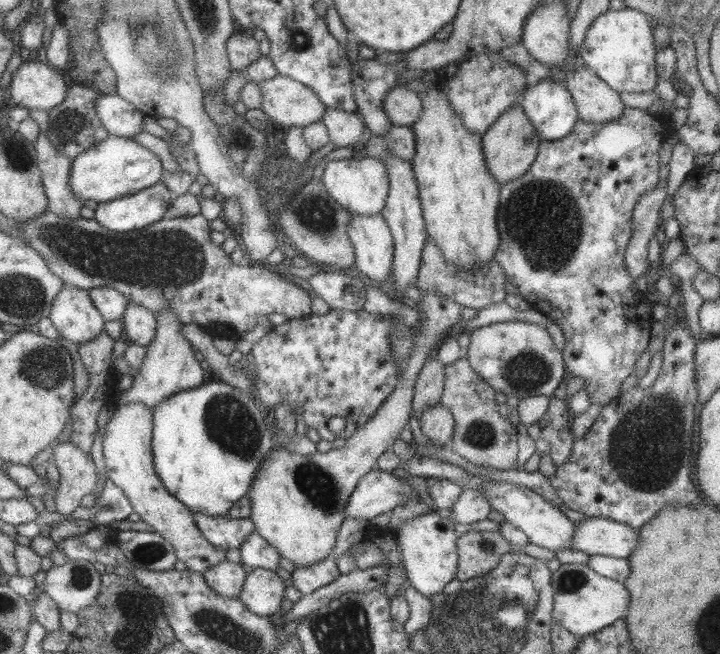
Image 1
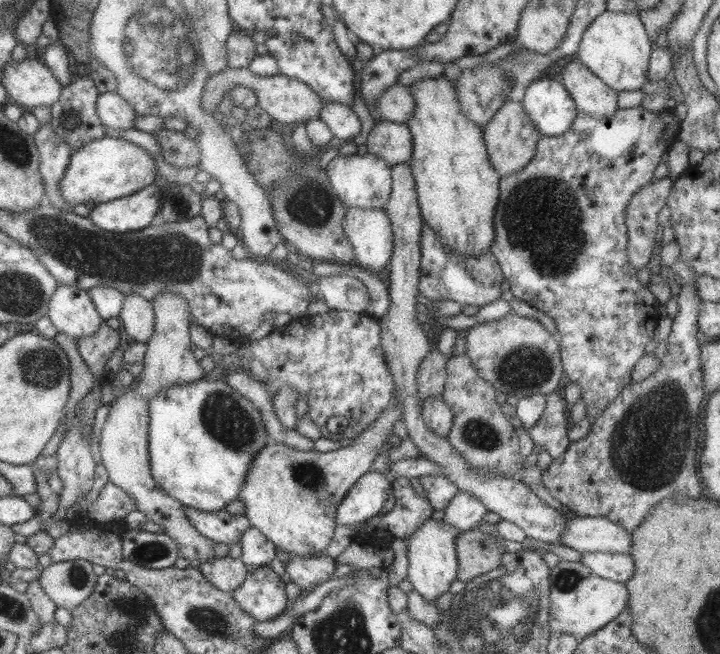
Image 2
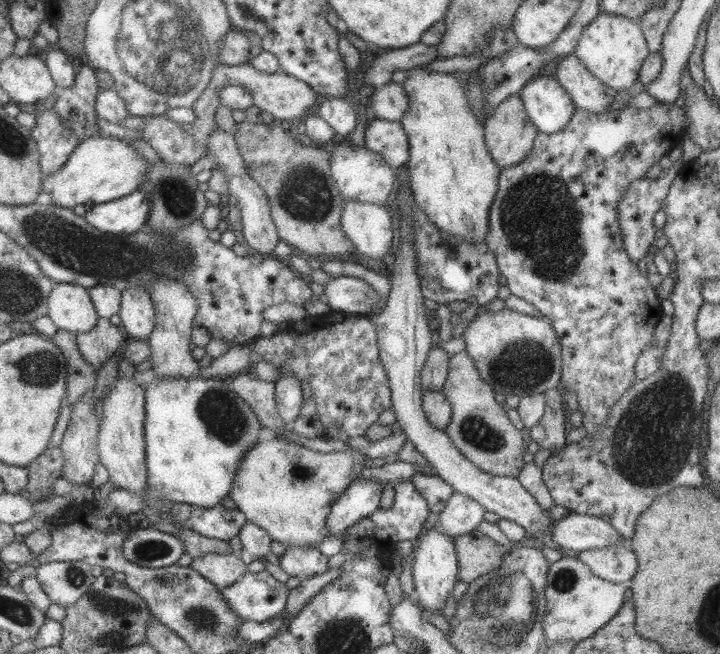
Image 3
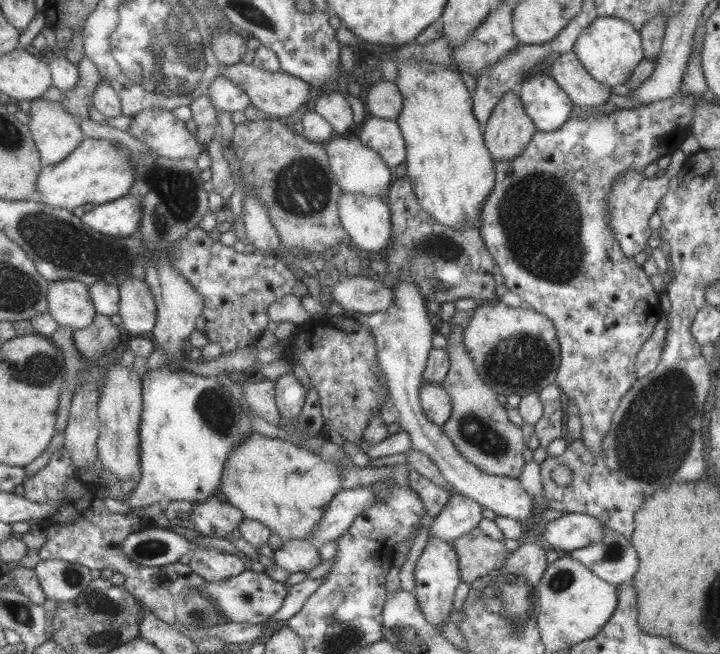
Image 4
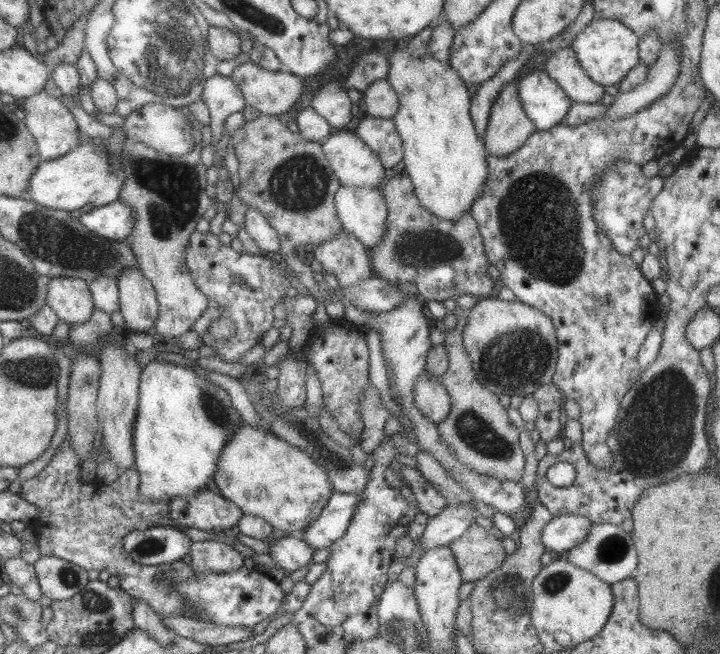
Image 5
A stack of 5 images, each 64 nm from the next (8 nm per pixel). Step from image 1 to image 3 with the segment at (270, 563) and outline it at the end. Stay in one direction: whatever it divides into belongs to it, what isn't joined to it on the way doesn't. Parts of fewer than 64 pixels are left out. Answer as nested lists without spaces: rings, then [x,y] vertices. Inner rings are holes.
[[[246,521],[239,530],[239,542],[242,544],[241,553],[237,556],[245,565],[259,560],[265,562],[265,556],[269,554],[271,539],[265,529],[257,524]]]

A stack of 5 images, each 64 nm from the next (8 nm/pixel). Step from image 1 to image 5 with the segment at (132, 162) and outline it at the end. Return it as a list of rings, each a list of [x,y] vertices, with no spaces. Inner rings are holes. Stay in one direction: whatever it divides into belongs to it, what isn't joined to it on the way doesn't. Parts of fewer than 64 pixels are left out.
[[[81,143],[59,158],[43,159],[29,178],[27,190],[23,192],[24,198],[47,208],[67,212],[77,210],[85,204],[105,206],[117,199],[123,186],[121,170],[111,170],[109,156],[105,147],[97,149],[91,143]]]

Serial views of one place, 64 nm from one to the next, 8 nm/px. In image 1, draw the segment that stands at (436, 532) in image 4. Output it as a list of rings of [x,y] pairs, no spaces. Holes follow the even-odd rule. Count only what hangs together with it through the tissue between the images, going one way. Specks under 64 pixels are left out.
[[[463,489],[456,504],[449,510],[451,519],[463,523],[471,524],[487,518],[491,512],[488,499],[478,492],[478,490]]]

